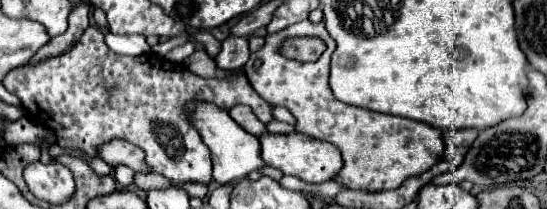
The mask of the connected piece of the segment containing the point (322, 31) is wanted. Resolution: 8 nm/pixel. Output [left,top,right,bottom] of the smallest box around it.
[244,21,444,191]

